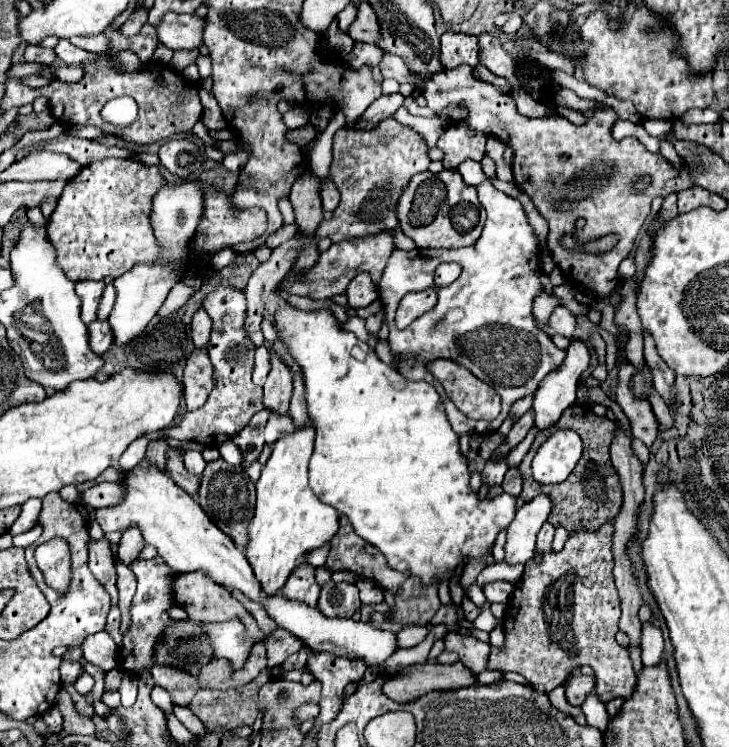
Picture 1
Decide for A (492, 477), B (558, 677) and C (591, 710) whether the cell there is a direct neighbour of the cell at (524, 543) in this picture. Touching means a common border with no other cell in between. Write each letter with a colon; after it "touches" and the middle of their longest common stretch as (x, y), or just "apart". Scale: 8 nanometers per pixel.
A: apart
B: touches (535, 543)
C: apart

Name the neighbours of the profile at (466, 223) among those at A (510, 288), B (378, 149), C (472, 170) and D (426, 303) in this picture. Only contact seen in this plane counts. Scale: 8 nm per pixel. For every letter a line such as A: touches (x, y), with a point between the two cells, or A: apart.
A: touches (477, 238)
B: touches (401, 194)
C: touches (463, 178)
D: apart

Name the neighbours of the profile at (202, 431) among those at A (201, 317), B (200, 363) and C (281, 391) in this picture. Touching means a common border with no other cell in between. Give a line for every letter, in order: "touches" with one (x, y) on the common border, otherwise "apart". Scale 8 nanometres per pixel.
A: touches (211, 325)
B: touches (212, 381)
C: touches (262, 397)

